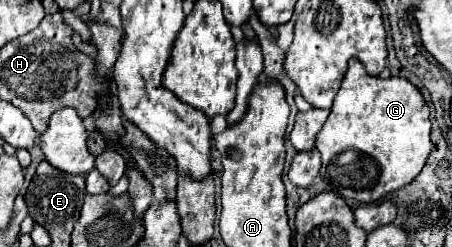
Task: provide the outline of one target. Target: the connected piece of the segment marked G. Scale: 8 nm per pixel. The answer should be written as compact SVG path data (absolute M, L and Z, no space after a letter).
M351 59L341 89L333 101L331 113L321 133L317 133L315 147L323 159L321 177L329 185L329 189L339 197L355 199L361 203L373 203L385 197L387 193L409 185L419 175L431 151L429 131L431 131L429 107L421 91L413 83L409 83L405 77L389 77L389 79L371 77L357 59Z

